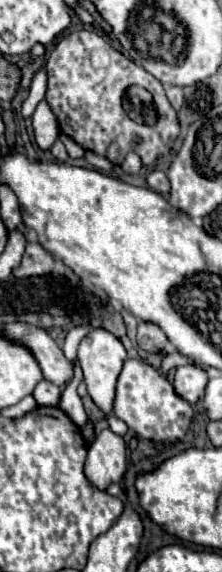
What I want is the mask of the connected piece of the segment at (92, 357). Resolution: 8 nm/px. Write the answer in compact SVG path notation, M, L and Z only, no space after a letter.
M92 329L82 341L80 341L80 347L78 347L78 361L80 361L80 367L84 371L84 381L86 381L86 387L88 387L88 393L90 397L94 399L94 403L102 409L102 413L106 415L106 421L110 425L110 429L124 437L128 433L128 425L120 419L114 417L112 413L112 403L114 403L114 389L116 389L116 379L122 371L122 363L126 359L126 349L124 345L120 343L118 337L114 337L110 331L106 329Z

